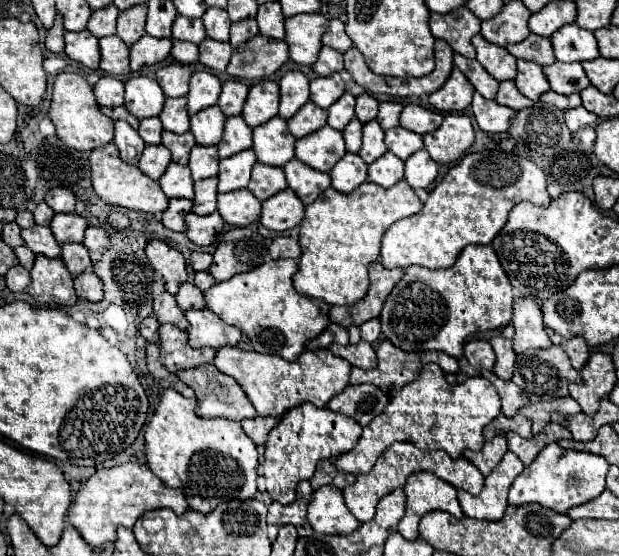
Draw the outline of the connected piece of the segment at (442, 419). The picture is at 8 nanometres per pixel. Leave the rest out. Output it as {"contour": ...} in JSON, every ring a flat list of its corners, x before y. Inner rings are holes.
{"contour":[[426,364,418,380,404,386,388,404,388,408,378,414,366,428,358,444,336,458,336,468,344,474,368,474,378,456,394,442,410,442,422,450,444,450,454,460,462,458,464,450,482,450,484,436,482,430,500,414,500,398,496,388,482,376,474,376,464,384,450,386,438,364]]}

